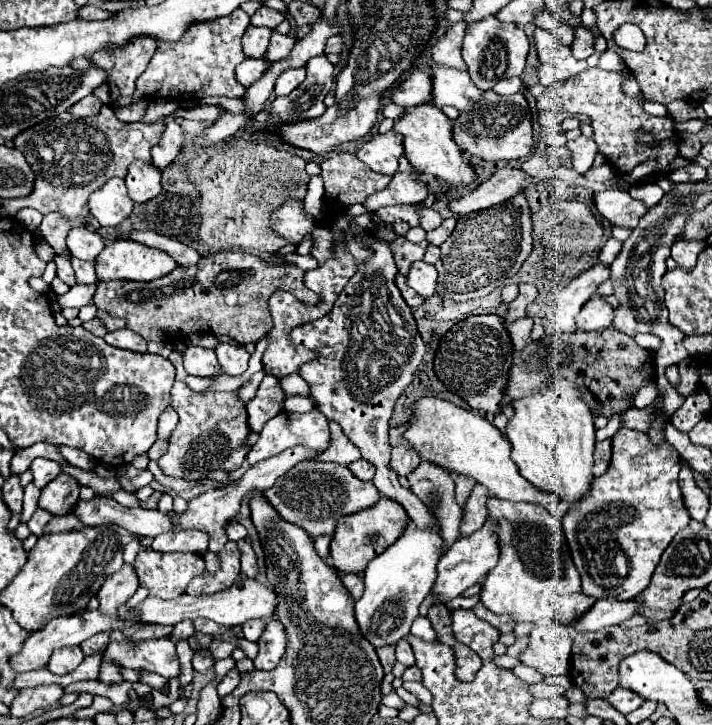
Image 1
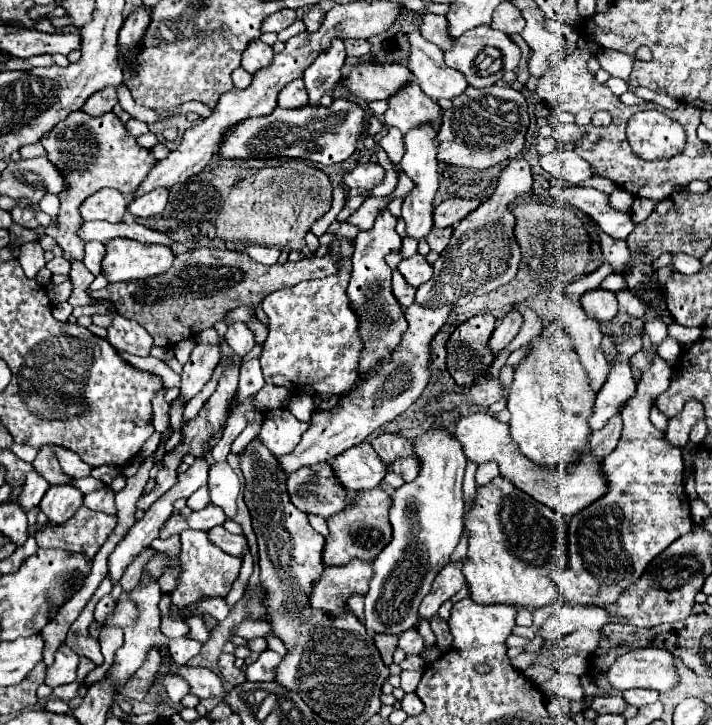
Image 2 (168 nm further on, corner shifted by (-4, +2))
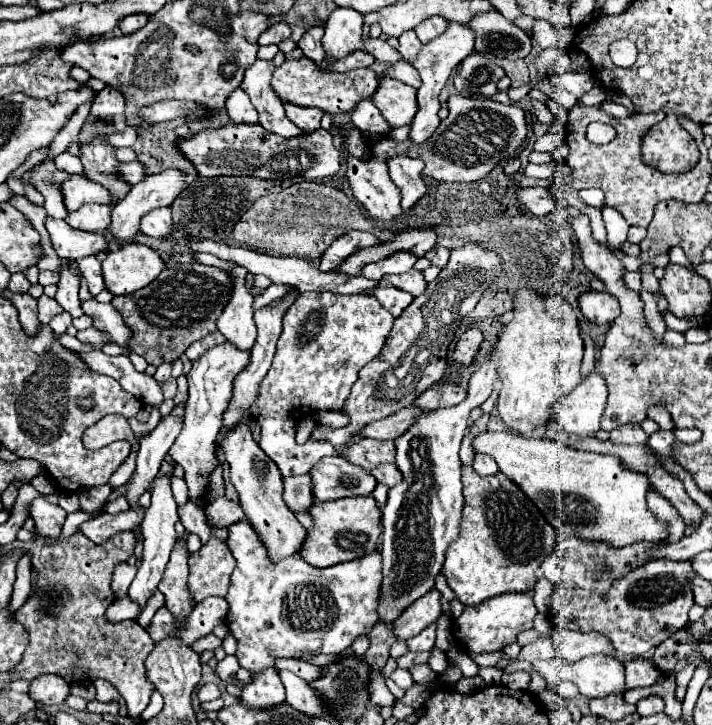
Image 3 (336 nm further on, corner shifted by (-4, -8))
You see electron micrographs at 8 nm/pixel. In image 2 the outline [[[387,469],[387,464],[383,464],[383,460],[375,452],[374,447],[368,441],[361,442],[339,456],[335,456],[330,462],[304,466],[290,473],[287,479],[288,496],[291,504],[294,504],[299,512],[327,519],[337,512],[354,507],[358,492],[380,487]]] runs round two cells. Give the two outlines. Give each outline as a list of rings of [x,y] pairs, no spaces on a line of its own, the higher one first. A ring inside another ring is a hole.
[[[368,441],[349,448],[329,463],[341,484],[356,494],[380,487],[388,469]]]
[[[319,462],[312,466],[304,466],[288,475],[287,492],[291,504],[298,508],[299,512],[307,515],[318,515],[322,518],[330,518],[337,512],[347,511],[354,507],[356,493],[349,491],[337,477],[329,462]]]

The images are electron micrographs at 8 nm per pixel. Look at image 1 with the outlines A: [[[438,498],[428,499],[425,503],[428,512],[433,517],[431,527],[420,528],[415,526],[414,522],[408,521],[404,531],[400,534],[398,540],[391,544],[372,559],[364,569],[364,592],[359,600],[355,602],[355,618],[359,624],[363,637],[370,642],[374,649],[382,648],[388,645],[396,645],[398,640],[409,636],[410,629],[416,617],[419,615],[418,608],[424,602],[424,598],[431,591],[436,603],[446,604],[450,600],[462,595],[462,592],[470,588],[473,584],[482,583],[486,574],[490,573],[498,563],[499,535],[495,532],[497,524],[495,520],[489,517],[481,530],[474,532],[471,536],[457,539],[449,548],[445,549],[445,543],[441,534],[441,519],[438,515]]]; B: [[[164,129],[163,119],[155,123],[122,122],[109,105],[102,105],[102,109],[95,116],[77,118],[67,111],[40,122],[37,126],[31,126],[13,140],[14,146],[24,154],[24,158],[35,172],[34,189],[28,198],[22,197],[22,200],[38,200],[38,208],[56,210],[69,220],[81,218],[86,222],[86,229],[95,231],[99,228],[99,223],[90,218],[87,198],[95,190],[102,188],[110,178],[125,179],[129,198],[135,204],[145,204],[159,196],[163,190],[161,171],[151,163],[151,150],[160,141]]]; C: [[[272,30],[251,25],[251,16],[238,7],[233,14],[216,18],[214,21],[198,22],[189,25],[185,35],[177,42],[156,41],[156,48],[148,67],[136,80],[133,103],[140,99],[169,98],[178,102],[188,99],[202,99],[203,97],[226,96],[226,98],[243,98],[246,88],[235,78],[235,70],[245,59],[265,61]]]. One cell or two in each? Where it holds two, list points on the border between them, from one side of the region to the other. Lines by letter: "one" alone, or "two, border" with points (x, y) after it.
A: two, border (445, 549), (437, 562), (436, 577), (431, 585), (431, 590)
B: two, border (150, 163), (136, 159), (128, 167), (125, 179)
C: two, border (250, 24), (240, 38), (241, 50), (245, 58)

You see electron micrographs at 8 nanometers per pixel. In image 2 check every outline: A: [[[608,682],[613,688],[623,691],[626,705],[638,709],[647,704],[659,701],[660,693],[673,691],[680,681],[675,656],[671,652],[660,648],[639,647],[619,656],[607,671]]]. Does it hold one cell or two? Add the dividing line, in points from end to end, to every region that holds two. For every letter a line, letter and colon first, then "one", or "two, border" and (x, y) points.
A: two, border (623, 691), (630, 688), (644, 688), (655, 690), (659, 693)

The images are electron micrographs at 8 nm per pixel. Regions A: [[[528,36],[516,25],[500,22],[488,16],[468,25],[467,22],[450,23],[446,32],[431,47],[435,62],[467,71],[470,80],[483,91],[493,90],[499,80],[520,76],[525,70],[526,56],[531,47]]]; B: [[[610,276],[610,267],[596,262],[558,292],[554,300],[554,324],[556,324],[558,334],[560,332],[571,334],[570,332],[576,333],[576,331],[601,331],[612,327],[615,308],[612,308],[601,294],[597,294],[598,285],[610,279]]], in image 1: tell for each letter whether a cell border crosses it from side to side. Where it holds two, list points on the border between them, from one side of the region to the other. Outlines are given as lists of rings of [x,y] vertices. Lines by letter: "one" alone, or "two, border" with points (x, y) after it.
A: two, border (468, 25), (465, 28), (460, 46), (460, 55), (467, 70)
B: two, border (596, 293), (584, 303), (576, 314), (577, 330)

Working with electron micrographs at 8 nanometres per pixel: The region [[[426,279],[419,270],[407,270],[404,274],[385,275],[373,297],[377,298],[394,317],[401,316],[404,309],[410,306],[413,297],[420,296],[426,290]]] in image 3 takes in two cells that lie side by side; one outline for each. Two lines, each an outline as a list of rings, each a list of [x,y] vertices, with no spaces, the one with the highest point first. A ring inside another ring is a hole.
[[[407,270],[404,274],[385,275],[382,284],[394,286],[395,289],[404,290],[404,292],[412,294],[413,297],[420,296],[426,290],[426,279],[419,270]]]
[[[382,283],[375,288],[372,296],[377,298],[382,307],[386,308],[394,317],[401,316],[413,299],[412,294]]]

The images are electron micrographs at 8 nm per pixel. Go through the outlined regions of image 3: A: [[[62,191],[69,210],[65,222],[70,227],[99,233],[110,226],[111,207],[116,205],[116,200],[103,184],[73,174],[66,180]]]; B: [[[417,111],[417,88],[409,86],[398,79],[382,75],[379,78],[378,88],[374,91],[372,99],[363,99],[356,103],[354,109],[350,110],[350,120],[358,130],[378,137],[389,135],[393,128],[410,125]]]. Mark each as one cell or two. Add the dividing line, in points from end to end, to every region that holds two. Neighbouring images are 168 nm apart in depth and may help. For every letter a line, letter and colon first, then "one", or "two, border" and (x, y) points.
A: two, border (111, 206), (89, 202), (69, 212)
B: two, border (371, 99), (380, 114), (391, 128)

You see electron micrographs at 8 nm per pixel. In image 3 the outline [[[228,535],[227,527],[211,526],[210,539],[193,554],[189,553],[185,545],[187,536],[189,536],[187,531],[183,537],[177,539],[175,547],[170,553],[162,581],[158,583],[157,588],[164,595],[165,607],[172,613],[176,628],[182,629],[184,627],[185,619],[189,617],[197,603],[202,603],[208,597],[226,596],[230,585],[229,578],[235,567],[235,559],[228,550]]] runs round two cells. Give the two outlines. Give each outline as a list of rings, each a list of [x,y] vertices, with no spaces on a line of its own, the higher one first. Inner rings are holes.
[[[211,526],[211,536],[202,548],[189,556],[187,588],[194,603],[202,603],[208,597],[226,596],[235,559],[228,550],[227,527]]]
[[[186,531],[183,537],[177,539],[175,547],[170,553],[162,581],[158,583],[157,588],[164,595],[165,607],[172,613],[174,625],[179,629],[184,627],[185,619],[189,617],[197,605],[187,588],[188,559],[191,555],[185,545],[187,536],[189,536],[189,533]]]

